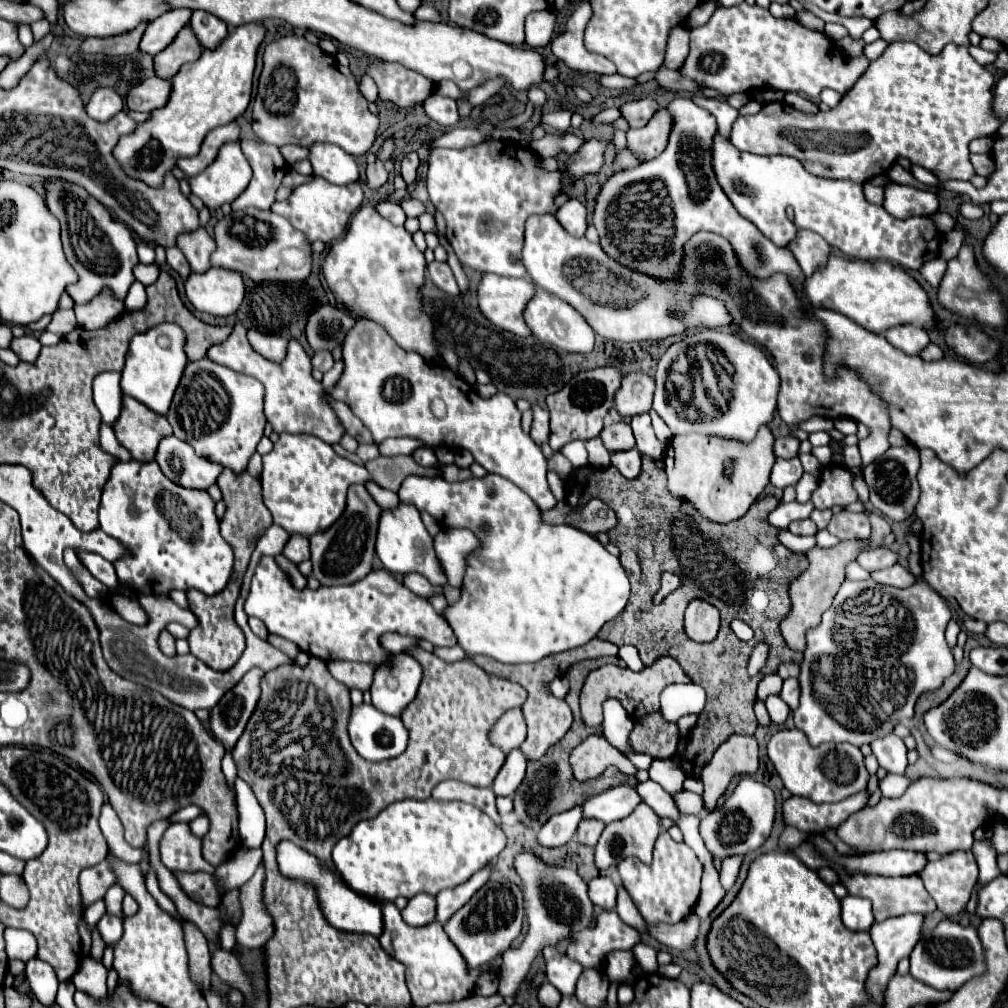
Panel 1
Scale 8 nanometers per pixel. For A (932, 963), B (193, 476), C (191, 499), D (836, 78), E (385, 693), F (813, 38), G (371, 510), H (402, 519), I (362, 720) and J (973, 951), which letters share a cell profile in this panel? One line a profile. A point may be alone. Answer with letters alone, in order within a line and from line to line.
A J
B
C
D F
E
G
H
I

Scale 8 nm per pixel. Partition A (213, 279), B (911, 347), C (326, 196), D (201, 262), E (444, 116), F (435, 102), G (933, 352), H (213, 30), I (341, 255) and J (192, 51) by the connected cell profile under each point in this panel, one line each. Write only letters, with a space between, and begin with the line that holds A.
A
B
C
D
E F
G
H
I
J

